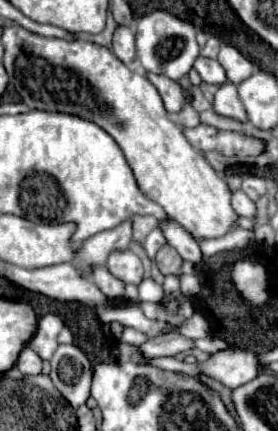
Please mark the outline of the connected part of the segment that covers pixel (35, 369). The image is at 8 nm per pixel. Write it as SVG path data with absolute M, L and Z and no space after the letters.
M25 347L25 349L19 353L17 369L19 369L23 375L39 375L39 373L41 373L41 357L39 357L31 347Z

